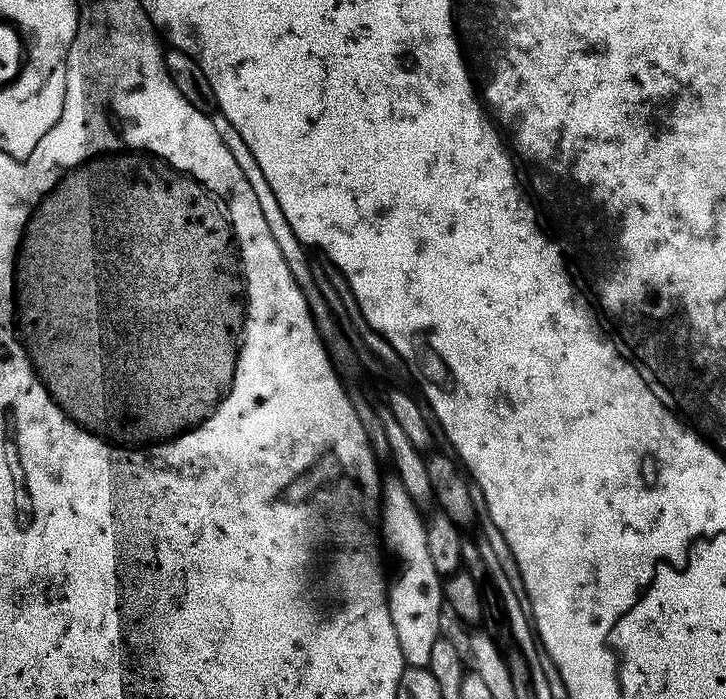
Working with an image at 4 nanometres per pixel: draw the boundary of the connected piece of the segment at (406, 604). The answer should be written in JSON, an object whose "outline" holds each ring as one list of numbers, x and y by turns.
{"outline":[[396,476,388,477,382,484,382,534,384,544,396,566,393,580,386,588,386,603,391,624,396,634,395,647,400,648,399,655,405,665,414,668,427,668,430,662,430,650,434,642,441,639,440,608,443,609,443,583,432,561,428,548,427,529,423,517,416,512,416,502,402,486]]}

